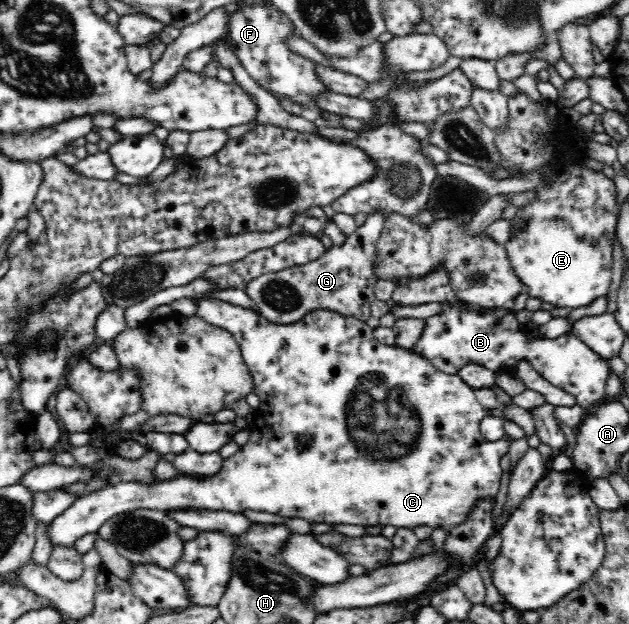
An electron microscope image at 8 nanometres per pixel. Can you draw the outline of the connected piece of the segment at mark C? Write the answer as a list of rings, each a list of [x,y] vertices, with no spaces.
[[[218,299],[196,300],[198,307],[197,317],[204,319],[214,326],[223,328],[232,333],[236,339],[244,363],[252,375],[252,394],[259,397],[260,403],[255,413],[258,415],[256,424],[251,424],[251,432],[246,444],[240,447],[230,458],[224,459],[220,472],[212,476],[187,476],[180,474],[169,479],[154,480],[154,482],[140,482],[139,480],[115,481],[100,490],[94,490],[88,494],[82,495],[76,499],[76,502],[62,513],[62,516],[52,520],[50,526],[50,539],[54,547],[66,546],[73,547],[78,538],[91,532],[97,532],[108,520],[114,516],[120,516],[122,513],[136,512],[136,510],[158,510],[169,513],[170,510],[220,510],[232,513],[244,513],[246,510],[256,512],[267,512],[279,514],[286,519],[302,518],[309,523],[326,523],[335,525],[360,525],[365,527],[374,527],[375,525],[392,525],[400,528],[414,529],[426,525],[432,529],[443,529],[446,533],[454,530],[460,524],[468,522],[468,516],[474,510],[474,505],[484,499],[495,500],[498,489],[500,488],[500,479],[502,478],[502,467],[500,460],[505,454],[508,454],[510,445],[514,438],[504,432],[504,436],[496,442],[486,440],[486,437],[480,432],[480,422],[485,416],[495,416],[504,422],[503,409],[500,406],[495,409],[484,408],[480,401],[475,397],[475,392],[470,385],[466,384],[459,375],[449,375],[436,369],[428,359],[422,355],[413,353],[411,350],[400,348],[398,346],[388,346],[378,342],[373,335],[373,328],[366,324],[366,321],[358,320],[352,316],[343,316],[338,312],[330,310],[316,310],[306,314],[298,322],[290,324],[274,324],[268,319],[260,316],[252,309],[246,309],[235,306]]]

